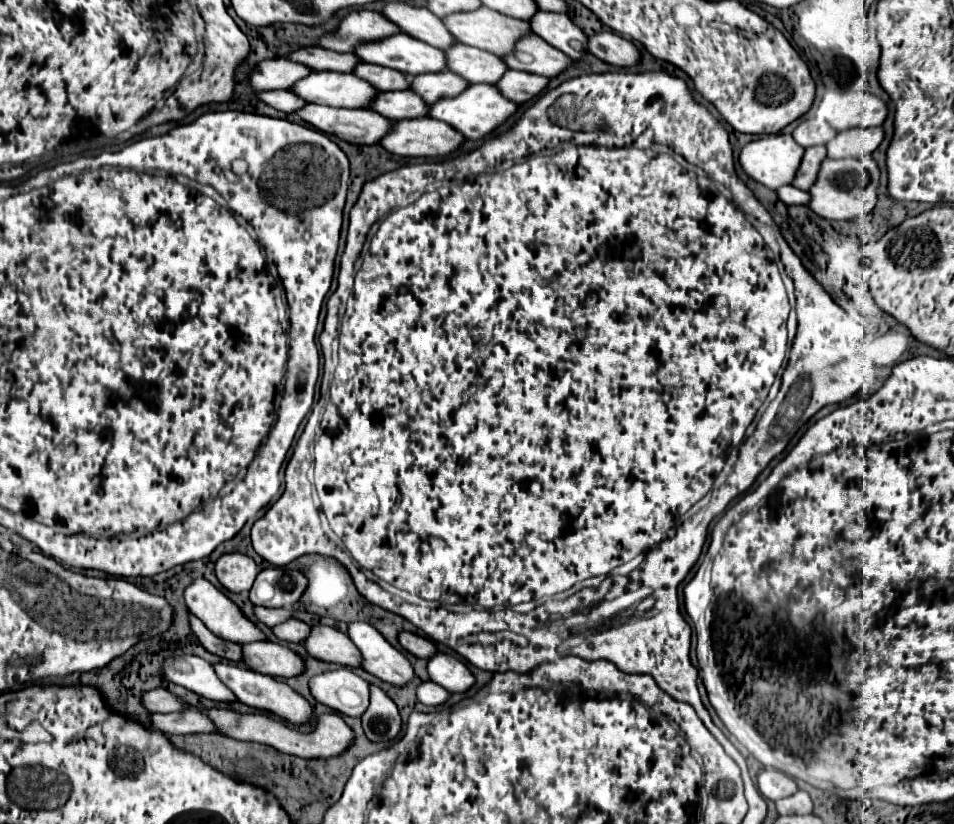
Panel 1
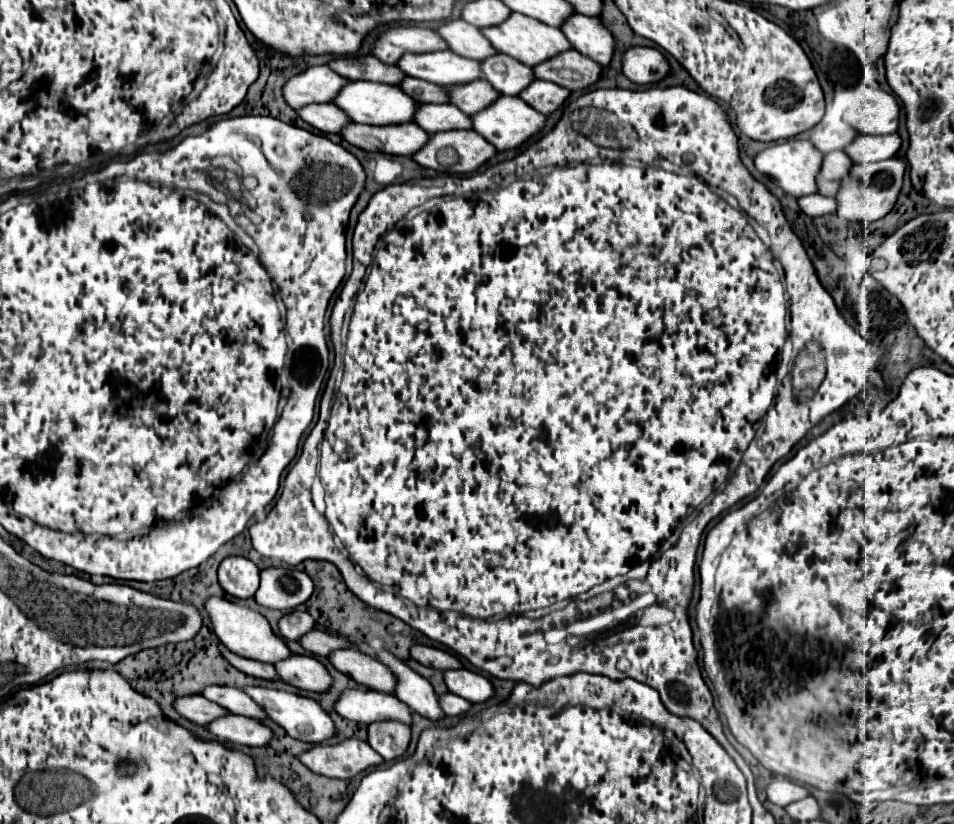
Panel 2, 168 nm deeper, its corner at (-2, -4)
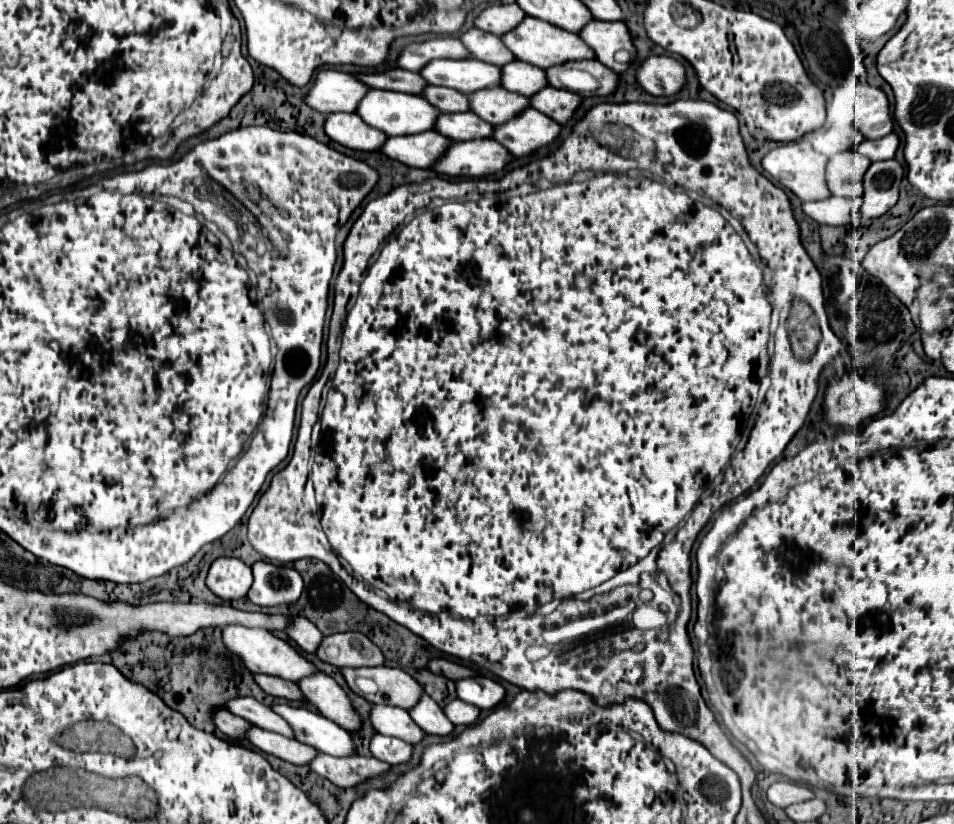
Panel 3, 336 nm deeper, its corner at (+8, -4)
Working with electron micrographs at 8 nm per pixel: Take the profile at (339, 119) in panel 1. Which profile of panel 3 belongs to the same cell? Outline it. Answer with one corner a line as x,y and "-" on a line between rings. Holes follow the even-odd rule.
429,130
411,136
393,136
383,144
381,152
411,168
433,168
433,164
449,150
449,146
451,138

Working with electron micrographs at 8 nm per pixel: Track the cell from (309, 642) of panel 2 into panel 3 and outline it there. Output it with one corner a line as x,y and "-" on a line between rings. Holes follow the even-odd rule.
343,632
325,636
317,656
337,668
361,668
381,666
385,662
383,652
361,632

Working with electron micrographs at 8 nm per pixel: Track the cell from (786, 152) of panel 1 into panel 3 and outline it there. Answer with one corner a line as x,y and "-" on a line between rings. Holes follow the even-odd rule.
807,140
799,142
789,142
783,146
777,146
763,158
763,168
765,172
775,178
781,186
789,188
793,194
797,194
803,202
813,202
813,200
825,200
831,196
825,180
825,166
827,166
827,156
819,154
813,150
813,146

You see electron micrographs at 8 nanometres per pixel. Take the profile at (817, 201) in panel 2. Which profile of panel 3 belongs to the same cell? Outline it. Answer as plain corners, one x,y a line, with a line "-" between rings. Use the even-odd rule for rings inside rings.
831,196
825,200
817,202
805,202
803,212
817,220
819,224
827,226
861,226
863,216
861,216
862,196
857,198
847,198
847,196

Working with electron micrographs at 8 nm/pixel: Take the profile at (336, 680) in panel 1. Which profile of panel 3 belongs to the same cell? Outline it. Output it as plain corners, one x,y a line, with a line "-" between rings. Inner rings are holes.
373,704
371,724
379,734
397,736
399,740
409,744
419,744
425,738
425,732
411,720
409,712
405,712
403,708

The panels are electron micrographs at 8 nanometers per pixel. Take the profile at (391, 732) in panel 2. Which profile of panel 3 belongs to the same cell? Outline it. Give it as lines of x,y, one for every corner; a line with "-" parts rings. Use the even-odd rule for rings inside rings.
375,734
371,740
371,752
377,760
383,760
391,766
397,766
397,764
409,764
411,762
413,746
399,740
399,738

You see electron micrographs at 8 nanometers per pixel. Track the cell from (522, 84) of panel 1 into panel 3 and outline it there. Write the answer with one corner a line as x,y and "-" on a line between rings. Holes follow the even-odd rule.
553,86
543,88
541,92
537,92
537,96
531,96
531,106
539,112
543,112
545,116
557,120
559,124
567,124
575,110
581,106
583,98
575,92
569,90
559,90

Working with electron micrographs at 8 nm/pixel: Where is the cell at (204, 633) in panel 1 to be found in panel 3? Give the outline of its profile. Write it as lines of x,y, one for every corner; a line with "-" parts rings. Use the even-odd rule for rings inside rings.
255,674
255,682
271,696
295,700
295,702
305,702
305,696
295,682
281,680
281,678
275,678
275,676
261,676
261,674

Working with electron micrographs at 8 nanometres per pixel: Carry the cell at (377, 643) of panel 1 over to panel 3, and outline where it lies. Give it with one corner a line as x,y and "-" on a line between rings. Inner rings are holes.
427,694
421,698
421,702
409,714
415,720
415,724
419,724
427,734
449,736
455,728
451,724
451,720
445,716
443,708
439,708
439,704

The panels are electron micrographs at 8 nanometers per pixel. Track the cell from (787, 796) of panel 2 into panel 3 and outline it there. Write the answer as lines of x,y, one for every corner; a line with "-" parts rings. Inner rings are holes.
781,780
781,782
775,782
773,786
769,786
767,798
779,808
787,808
795,802
807,802
807,800
815,798
815,794
811,788
807,788
803,784

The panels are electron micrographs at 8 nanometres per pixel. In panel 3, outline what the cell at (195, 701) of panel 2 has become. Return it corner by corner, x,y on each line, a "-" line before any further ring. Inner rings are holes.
227,708
217,710
217,712
213,714
213,720
215,720
215,726
217,726
223,734
227,734
229,738
233,738
233,740
245,738
245,736
247,736
247,730
251,728
251,724
249,724
247,720
239,718
239,716
231,714
231,712
227,712

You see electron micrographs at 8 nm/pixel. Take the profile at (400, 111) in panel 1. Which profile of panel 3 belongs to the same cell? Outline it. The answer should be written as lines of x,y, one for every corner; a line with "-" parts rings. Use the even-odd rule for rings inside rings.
475,112
461,114
441,114
437,118
435,130
451,140
475,140
475,138
493,138
493,126
481,120

